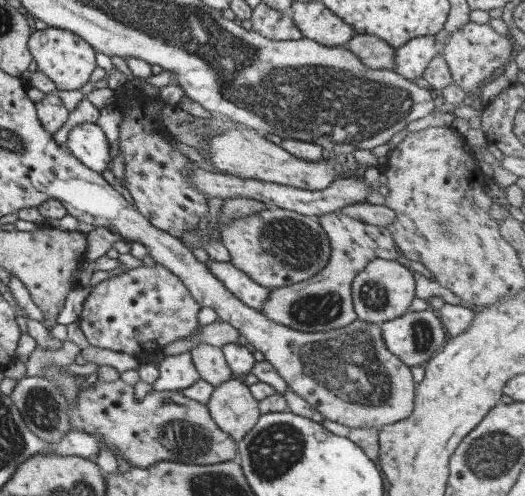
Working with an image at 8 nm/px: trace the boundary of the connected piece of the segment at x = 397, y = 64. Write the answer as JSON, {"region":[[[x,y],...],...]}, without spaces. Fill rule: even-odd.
{"region":[[[434,35],[407,40],[394,53],[392,71],[410,81],[422,78],[422,72],[430,59],[436,54],[441,54],[443,48],[444,44],[435,40]]]}

